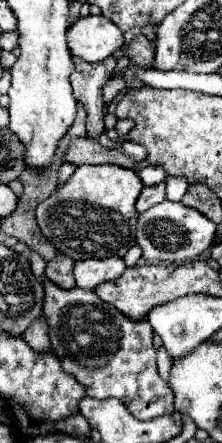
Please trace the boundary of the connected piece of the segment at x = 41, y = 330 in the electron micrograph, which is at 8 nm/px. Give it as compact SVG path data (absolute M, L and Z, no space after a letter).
M40 315L36 319L36 323L32 323L32 327L28 327L28 331L24 331L24 341L38 353L48 351L50 349L50 339L48 339L48 321L44 315Z

